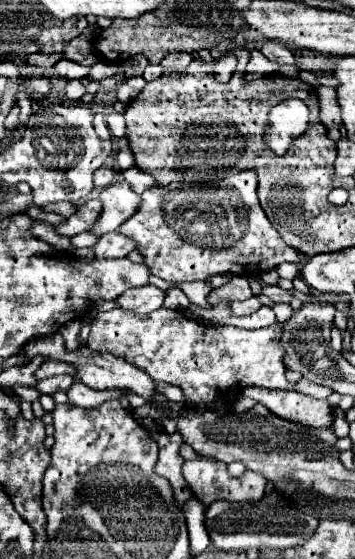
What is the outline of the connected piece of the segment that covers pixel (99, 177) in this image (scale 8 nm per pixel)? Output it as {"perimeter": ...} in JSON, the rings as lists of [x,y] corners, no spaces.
{"perimeter":[[[101,167],[101,169],[97,169],[97,171],[93,173],[93,183],[95,183],[95,187],[101,187],[101,189],[103,189],[103,187],[111,185],[113,177],[115,177],[113,169],[107,169],[107,167]]]}

